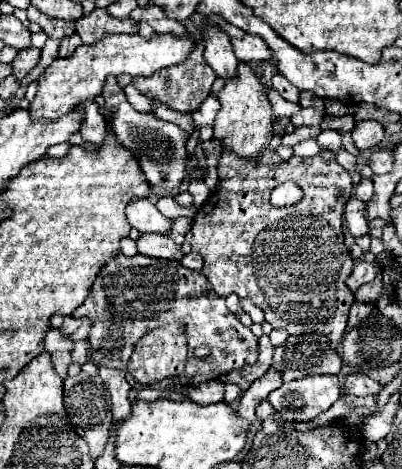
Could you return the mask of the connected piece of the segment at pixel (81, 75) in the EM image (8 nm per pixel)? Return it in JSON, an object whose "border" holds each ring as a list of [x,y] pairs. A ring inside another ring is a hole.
{"border":[[[114,33],[104,35],[92,45],[80,45],[70,57],[56,59],[38,79],[38,91],[34,101],[30,103],[30,115],[34,119],[58,119],[64,113],[72,111],[76,105],[84,101],[92,101],[96,95],[102,93],[104,81],[108,75],[122,75],[128,73],[132,77],[148,77],[164,67],[178,65],[196,47],[196,41],[190,33],[176,37],[174,33],[154,33],[152,37],[142,35],[128,35],[128,33]]]}

